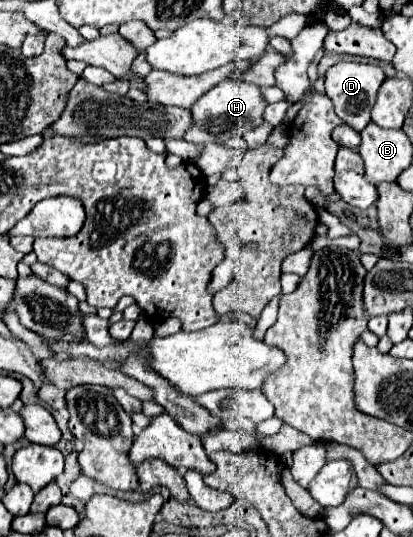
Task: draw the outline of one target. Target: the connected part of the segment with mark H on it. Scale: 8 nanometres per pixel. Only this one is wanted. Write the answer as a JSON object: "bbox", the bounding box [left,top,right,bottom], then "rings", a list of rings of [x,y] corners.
{"bbox":[184,78,266,144],"rings":[[[230,78],[214,86],[210,92],[206,92],[192,108],[194,116],[194,126],[186,132],[184,140],[200,144],[200,142],[220,142],[224,144],[226,140],[234,136],[244,136],[246,132],[258,128],[262,124],[262,112],[266,110],[266,100],[260,92],[258,86],[246,84],[242,80]]]}

